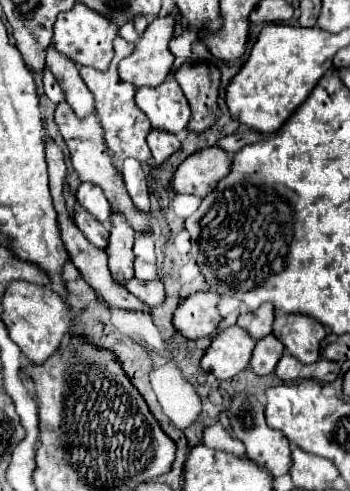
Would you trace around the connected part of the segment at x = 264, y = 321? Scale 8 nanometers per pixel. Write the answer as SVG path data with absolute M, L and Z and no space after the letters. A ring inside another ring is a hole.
M270 302L262 304L256 310L256 314L248 312L238 318L238 326L246 328L254 340L268 336L272 332L272 322L274 322L274 304L270 304Z

